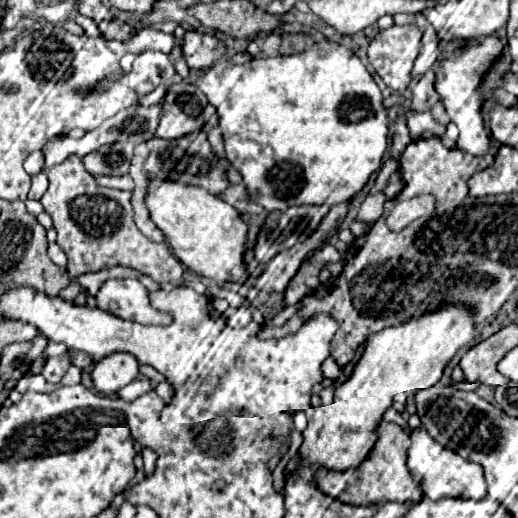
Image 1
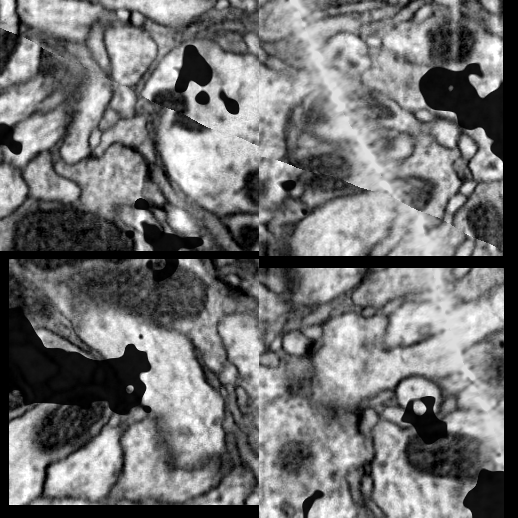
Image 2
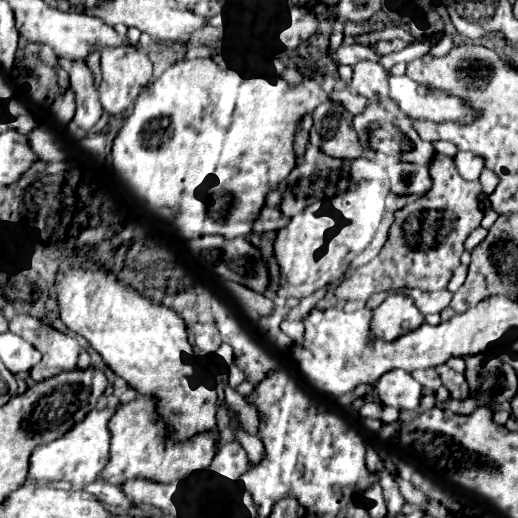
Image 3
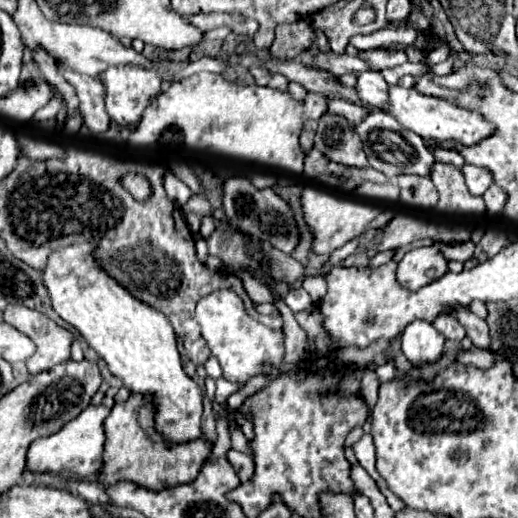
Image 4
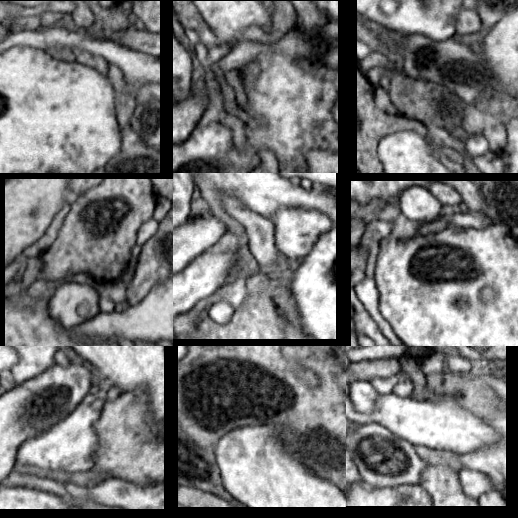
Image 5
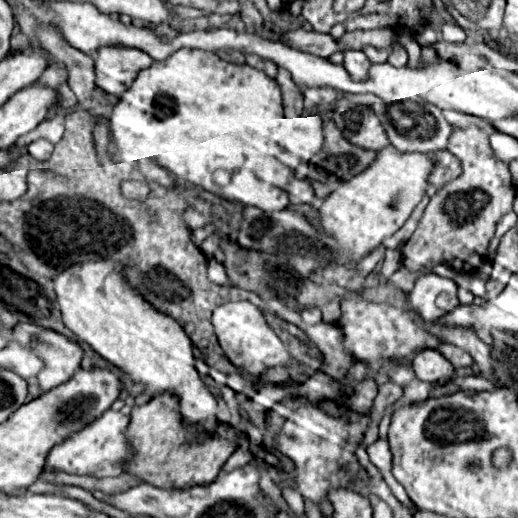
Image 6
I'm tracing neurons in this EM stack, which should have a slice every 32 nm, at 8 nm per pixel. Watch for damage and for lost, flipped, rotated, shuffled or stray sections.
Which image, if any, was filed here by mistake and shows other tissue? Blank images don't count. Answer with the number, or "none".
none

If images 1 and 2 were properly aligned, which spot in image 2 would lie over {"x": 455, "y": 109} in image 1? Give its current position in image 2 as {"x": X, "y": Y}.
{"x": 92, "y": 117}

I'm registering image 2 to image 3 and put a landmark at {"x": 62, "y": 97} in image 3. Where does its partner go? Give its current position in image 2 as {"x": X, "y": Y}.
{"x": 94, "y": 85}

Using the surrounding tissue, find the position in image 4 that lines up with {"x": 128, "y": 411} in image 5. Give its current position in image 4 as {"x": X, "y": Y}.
{"x": 140, "y": 410}

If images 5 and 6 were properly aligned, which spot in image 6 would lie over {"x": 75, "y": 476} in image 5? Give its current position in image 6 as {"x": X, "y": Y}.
{"x": 103, "y": 483}

